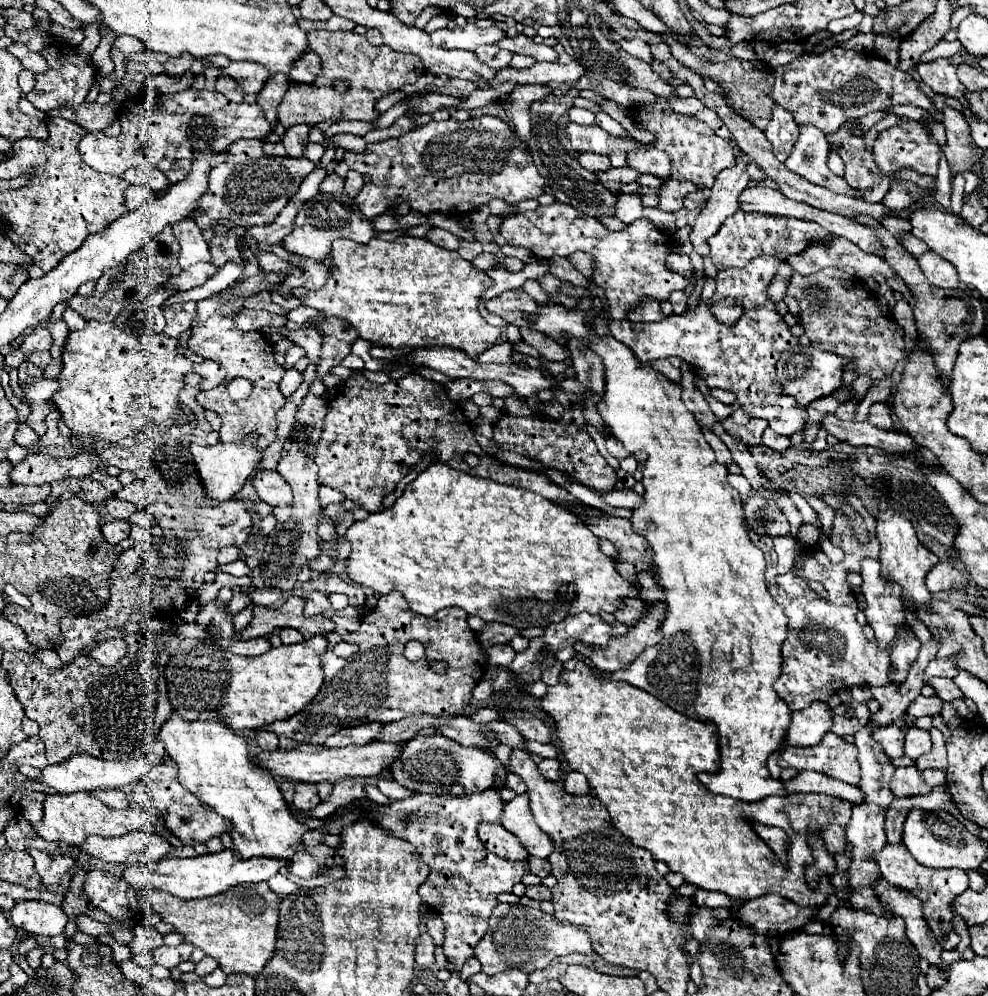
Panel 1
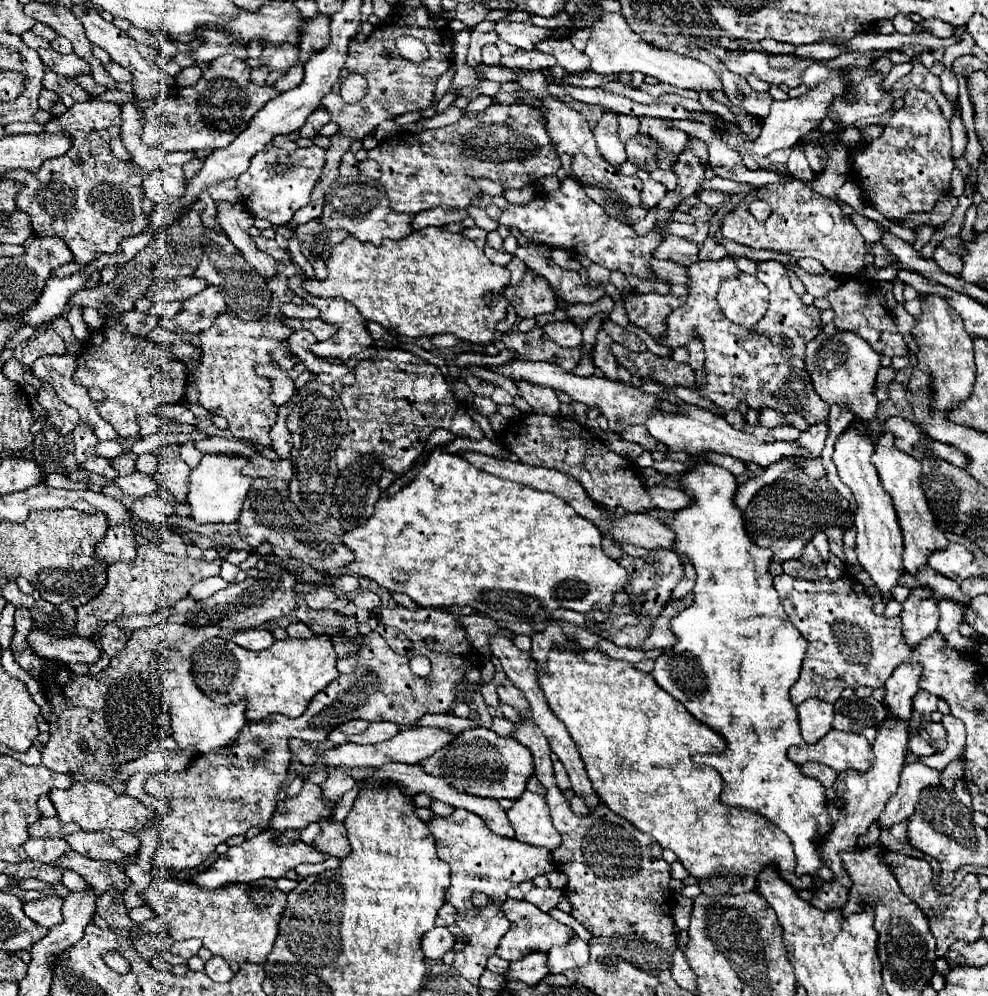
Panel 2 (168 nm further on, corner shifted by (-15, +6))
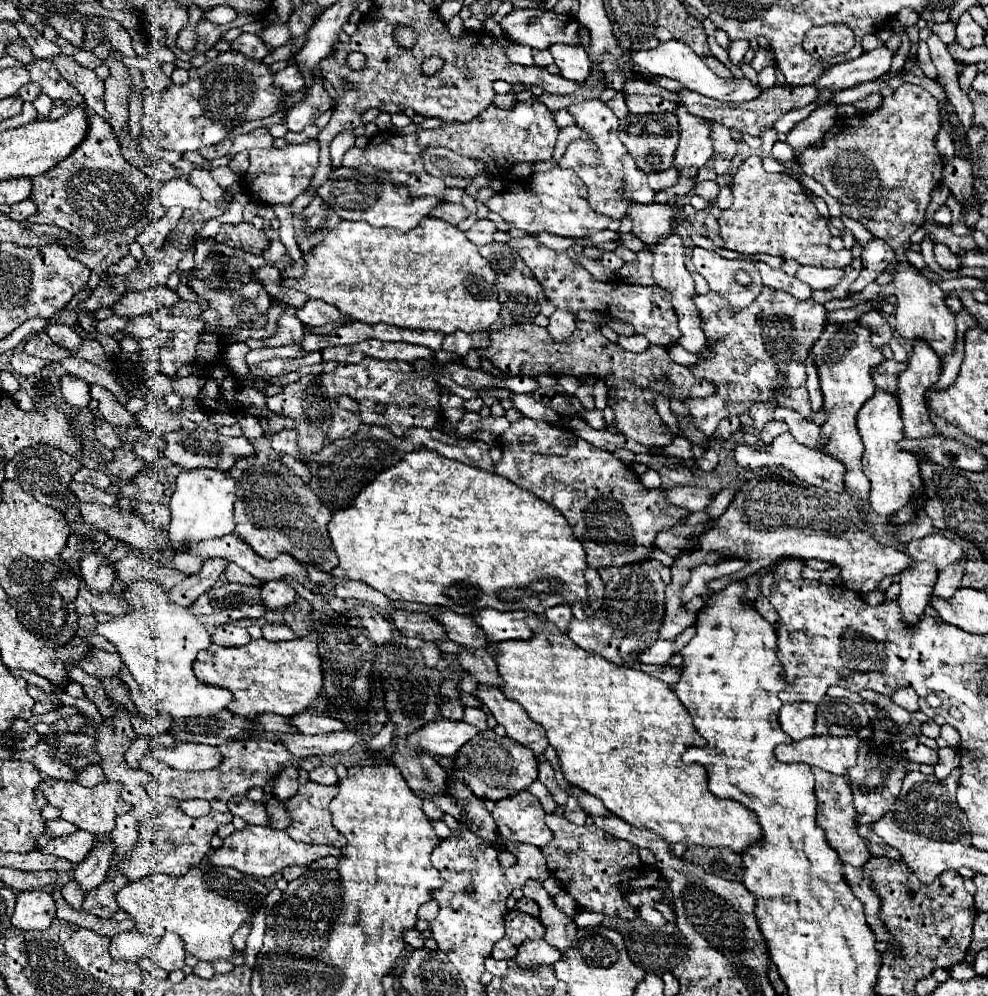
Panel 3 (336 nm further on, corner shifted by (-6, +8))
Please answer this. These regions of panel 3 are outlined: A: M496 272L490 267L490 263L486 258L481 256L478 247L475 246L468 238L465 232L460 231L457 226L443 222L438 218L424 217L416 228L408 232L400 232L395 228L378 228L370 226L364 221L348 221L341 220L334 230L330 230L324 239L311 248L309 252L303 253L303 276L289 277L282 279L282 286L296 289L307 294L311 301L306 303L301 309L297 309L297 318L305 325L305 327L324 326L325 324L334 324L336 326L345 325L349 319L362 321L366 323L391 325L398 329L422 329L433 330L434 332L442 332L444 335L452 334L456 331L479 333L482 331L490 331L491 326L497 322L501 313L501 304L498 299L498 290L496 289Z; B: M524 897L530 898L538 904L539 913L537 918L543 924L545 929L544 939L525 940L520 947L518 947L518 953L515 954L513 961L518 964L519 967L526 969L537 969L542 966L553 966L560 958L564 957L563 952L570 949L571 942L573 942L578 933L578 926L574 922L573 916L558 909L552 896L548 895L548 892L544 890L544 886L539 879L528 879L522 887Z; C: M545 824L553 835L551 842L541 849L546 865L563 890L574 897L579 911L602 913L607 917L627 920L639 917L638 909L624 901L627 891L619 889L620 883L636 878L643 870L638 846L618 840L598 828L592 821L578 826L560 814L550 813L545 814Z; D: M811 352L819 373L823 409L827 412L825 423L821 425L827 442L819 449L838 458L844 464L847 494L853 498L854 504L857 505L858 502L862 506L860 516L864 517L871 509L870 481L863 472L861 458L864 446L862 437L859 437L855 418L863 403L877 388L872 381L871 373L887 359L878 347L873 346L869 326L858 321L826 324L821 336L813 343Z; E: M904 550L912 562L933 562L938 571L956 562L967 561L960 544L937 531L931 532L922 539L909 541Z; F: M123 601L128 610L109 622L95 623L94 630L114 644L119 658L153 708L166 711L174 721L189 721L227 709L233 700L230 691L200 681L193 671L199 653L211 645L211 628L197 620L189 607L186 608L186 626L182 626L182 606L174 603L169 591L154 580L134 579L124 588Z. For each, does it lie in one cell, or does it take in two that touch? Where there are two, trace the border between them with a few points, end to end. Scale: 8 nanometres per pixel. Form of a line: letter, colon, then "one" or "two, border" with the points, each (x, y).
A: two, border (311, 300), (322, 299), (334, 305), (349, 318)
B: two, border (542, 939), (557, 947), (562, 953)
C: one
D: one
E: one
F: one

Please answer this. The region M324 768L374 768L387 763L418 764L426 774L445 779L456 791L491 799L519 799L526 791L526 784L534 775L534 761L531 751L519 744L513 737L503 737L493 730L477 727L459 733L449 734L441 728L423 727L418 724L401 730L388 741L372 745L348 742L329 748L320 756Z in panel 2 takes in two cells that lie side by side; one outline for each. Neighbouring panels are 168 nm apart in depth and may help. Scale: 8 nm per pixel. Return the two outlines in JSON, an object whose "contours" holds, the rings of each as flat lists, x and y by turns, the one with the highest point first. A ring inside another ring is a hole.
{"contours":[[[418,724,407,730,401,730,388,741,372,745,362,745,348,742,329,748,321,755,324,768,326,767,347,767,347,768,374,768,379,769,387,763,400,762,403,764,414,765,422,762,433,755,443,745,448,745,454,741,456,735,449,734,441,730,441,728,423,727]],[[477,727,456,735,454,741,443,745,433,755,418,763,426,774,445,779,456,791,491,799,519,799,534,775,531,751,513,737,503,737,493,730]]]}

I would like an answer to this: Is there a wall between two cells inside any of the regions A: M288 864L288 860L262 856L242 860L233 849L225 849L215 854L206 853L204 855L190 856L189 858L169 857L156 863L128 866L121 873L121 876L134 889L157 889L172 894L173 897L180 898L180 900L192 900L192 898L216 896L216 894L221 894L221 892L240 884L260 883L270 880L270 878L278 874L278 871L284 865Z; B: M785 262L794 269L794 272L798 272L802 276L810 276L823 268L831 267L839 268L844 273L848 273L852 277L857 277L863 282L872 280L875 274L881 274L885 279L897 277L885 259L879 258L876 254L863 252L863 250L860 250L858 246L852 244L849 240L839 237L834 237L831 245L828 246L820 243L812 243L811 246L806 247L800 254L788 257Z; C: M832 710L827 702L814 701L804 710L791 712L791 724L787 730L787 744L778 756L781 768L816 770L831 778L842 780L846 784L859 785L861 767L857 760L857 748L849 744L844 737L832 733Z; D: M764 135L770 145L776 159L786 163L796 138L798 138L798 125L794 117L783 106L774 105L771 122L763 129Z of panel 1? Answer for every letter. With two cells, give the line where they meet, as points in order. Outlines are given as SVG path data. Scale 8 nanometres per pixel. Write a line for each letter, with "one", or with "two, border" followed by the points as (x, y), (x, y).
A: one
B: one
C: two, border (830, 731), (813, 745), (806, 747), (788, 746)
D: one

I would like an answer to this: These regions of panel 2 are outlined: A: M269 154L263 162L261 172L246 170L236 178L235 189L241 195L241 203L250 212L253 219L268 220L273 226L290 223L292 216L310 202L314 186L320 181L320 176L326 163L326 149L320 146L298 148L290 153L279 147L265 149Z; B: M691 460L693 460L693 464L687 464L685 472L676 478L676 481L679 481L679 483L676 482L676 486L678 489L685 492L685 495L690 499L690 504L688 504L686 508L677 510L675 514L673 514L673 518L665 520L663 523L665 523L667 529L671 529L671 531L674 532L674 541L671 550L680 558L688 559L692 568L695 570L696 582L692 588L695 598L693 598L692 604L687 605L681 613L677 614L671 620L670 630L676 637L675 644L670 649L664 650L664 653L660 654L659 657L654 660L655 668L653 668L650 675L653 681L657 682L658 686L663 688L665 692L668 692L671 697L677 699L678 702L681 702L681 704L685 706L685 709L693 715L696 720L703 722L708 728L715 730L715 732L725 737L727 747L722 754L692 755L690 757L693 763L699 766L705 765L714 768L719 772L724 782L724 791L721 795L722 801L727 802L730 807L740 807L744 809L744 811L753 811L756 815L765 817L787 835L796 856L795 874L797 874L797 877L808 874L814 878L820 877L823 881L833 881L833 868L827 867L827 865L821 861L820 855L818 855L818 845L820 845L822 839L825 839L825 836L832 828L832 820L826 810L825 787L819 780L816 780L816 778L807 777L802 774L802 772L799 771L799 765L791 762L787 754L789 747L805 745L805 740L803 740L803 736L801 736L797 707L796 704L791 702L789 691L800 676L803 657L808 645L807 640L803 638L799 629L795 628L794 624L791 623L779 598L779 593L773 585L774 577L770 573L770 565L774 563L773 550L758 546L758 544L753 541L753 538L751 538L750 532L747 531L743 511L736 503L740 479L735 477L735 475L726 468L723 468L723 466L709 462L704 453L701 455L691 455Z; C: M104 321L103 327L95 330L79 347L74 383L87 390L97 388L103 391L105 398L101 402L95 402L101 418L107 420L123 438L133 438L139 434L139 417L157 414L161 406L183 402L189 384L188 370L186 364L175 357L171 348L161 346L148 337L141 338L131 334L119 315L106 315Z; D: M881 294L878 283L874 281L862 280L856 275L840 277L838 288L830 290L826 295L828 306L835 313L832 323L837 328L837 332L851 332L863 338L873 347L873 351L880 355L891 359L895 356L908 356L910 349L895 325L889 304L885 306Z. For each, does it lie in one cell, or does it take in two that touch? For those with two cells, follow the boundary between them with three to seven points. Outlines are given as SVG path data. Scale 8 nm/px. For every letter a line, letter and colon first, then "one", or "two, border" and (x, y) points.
A: one
B: one
C: one
D: one

